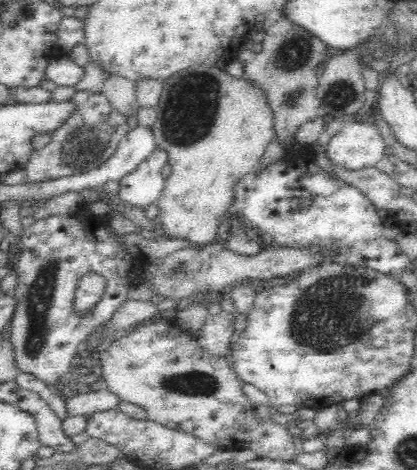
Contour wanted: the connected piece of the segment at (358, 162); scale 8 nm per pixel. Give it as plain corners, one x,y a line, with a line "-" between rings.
347,118
341,128
329,144
330,157
336,164
361,170
376,165
385,156
388,137
378,131
376,124

